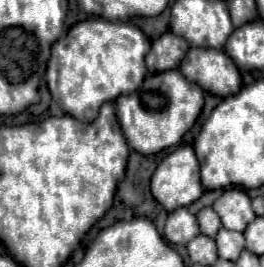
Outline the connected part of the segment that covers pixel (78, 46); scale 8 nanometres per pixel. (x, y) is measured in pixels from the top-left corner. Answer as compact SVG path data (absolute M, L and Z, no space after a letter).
M95 17L73 25L51 50L46 81L53 100L67 115L83 123L93 121L105 101L115 101L119 95L139 89L147 75L145 55L149 45L149 37L130 22L113 23Z

